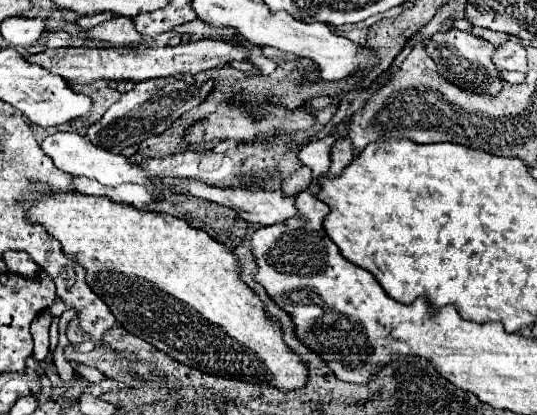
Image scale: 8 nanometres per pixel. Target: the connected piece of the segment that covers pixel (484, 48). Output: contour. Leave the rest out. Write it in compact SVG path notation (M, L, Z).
M450 29L446 33L434 33L428 43L426 43L426 51L428 55L436 61L438 65L438 73L448 79L450 83L456 83L458 77L464 79L466 71L474 71L476 73L480 71L480 79L478 79L478 87L480 87L480 93L482 95L496 95L502 91L502 85L504 85L504 79L500 77L500 69L492 63L492 55L496 53L496 47L482 39L482 37L476 37L468 31L458 31L458 29Z

